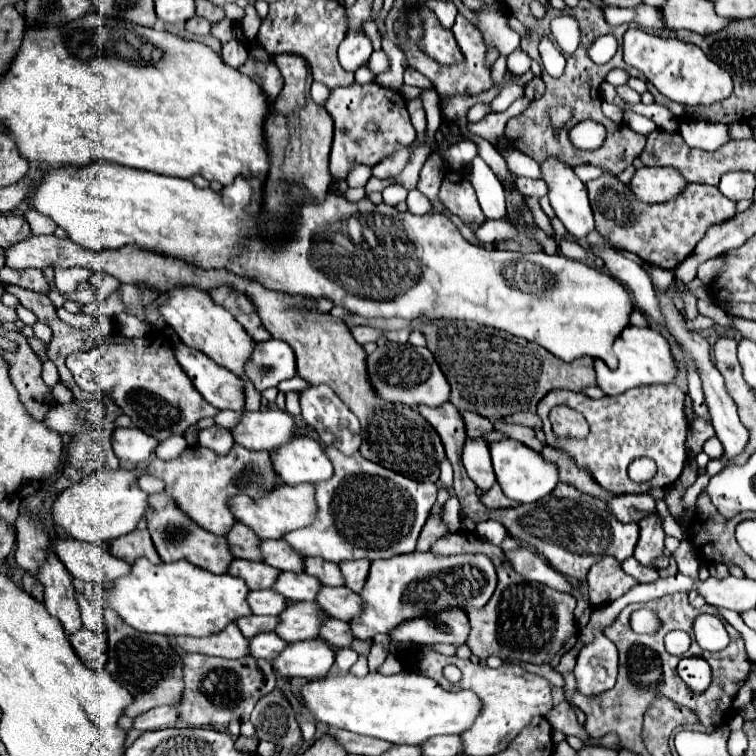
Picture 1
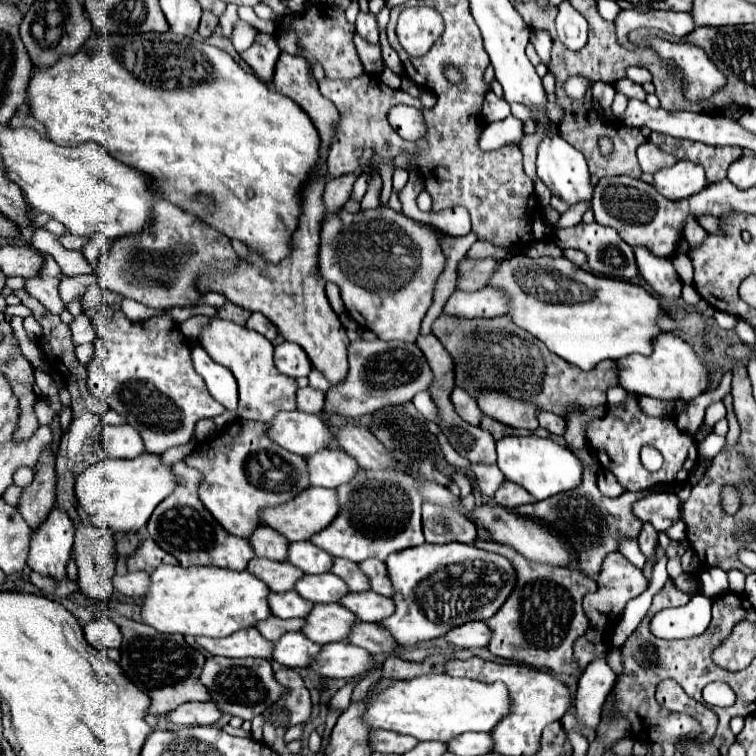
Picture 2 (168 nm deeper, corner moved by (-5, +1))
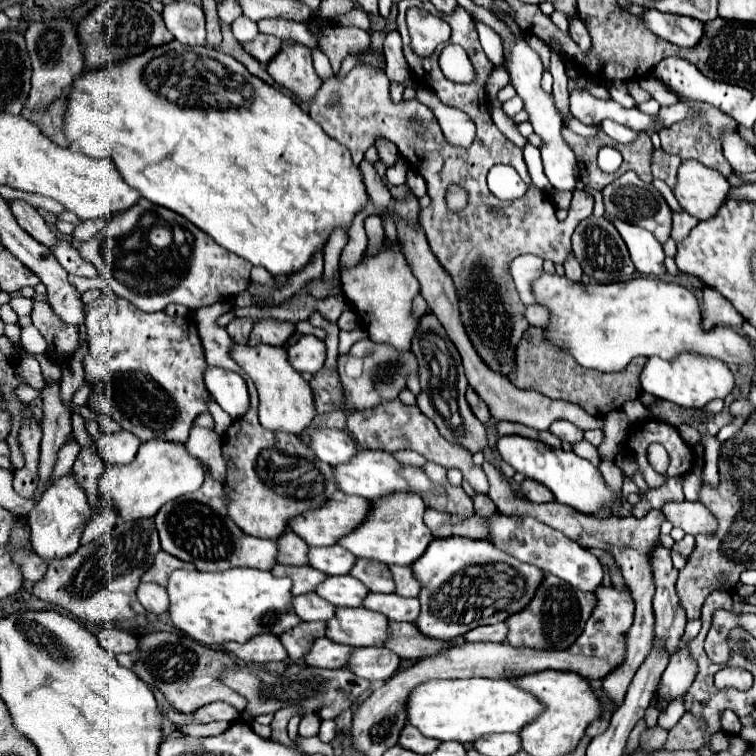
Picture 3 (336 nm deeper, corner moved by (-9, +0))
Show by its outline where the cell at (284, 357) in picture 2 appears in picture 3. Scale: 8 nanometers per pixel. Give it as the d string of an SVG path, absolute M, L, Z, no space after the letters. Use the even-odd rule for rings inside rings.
M303 335L287 349L289 363L299 373L317 373L325 361L325 343L313 335Z

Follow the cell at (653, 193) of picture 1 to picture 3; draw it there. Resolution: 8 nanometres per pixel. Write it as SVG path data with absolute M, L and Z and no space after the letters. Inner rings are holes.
M687 159L677 171L677 183L673 193L679 205L697 219L709 219L721 203L727 199L731 185L717 171L701 165L699 161Z

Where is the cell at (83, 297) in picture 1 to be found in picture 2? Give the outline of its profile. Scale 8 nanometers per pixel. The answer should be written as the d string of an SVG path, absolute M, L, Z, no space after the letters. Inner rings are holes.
M89 274L89 276L63 276L61 280L61 286L59 286L59 292L61 292L61 298L65 304L69 304L73 298L85 294L87 286L95 284L97 282L97 276L95 274Z

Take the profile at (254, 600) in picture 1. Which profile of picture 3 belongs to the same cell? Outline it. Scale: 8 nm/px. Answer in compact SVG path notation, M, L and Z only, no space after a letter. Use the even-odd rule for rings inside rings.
M317 593L293 597L291 603L295 615L301 621L327 621L335 613L335 607L331 603L325 603L325 599L321 599Z

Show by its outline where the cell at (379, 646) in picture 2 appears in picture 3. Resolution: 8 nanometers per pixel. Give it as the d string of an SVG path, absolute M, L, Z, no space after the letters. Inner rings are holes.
M389 623L389 639L385 641L385 647L391 649L401 659L417 659L417 657L429 657L439 653L441 649L449 647L451 643L461 643L463 637L453 641L437 641L437 639L425 639L413 627L413 623Z

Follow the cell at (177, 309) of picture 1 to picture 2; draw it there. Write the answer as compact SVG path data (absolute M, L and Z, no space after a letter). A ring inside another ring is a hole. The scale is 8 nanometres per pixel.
M219 316L211 318L211 324L199 336L207 354L227 366L235 380L239 382L239 416L245 420L257 422L271 422L277 412L295 410L295 394L297 394L297 380L279 374L273 364L273 344L265 340L261 334L247 330L243 326L235 326L235 322L221 320Z

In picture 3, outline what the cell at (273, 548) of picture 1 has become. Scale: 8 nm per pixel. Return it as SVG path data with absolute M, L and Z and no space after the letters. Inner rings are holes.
M337 545L311 547L307 557L309 557L309 565L313 569L319 569L325 575L345 575L351 571L355 563L355 557Z

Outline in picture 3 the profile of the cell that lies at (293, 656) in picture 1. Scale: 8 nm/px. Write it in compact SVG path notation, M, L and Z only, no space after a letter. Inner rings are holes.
M353 647L345 667L349 667L349 671L353 671L357 677L385 681L397 671L399 657L385 647Z

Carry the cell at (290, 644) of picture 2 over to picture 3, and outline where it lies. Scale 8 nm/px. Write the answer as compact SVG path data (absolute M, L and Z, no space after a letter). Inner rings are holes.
M327 637L317 639L309 653L303 657L303 663L307 667L321 667L321 669L339 669L345 665L347 657L349 657L349 645L339 645L329 641Z

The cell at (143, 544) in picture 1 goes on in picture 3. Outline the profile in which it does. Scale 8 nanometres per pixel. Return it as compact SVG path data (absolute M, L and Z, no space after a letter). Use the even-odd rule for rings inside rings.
M159 551L155 555L153 565L149 567L149 571L145 571L145 575L141 579L143 581L153 581L153 583L159 583L159 585L165 587L171 571L175 571L175 569L195 569L195 565L193 563L185 563L185 561L173 557L169 553L165 553L165 551Z

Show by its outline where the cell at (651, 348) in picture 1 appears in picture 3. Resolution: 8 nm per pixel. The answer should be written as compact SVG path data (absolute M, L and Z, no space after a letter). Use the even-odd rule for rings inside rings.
M681 353L671 361L651 357L641 371L641 389L657 399L671 401L681 407L705 407L713 399L725 399L735 385L733 373L719 359L711 359L697 353Z

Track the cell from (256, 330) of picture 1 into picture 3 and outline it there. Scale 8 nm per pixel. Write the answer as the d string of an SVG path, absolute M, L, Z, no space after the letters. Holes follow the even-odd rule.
M265 317L255 323L249 343L267 343L267 345L285 345L285 341L291 337L295 325L291 321L279 321L273 317Z

